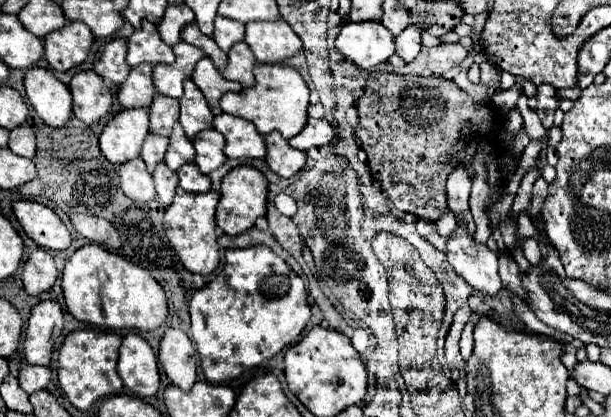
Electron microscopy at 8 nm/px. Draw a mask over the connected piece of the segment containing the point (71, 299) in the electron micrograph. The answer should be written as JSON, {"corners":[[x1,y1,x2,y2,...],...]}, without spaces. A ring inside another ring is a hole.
{"corners":[[87,244,67,260,61,276,61,288,69,314,85,324,155,330,167,316,167,296,159,282,153,280,147,270,101,248,99,244]]}

